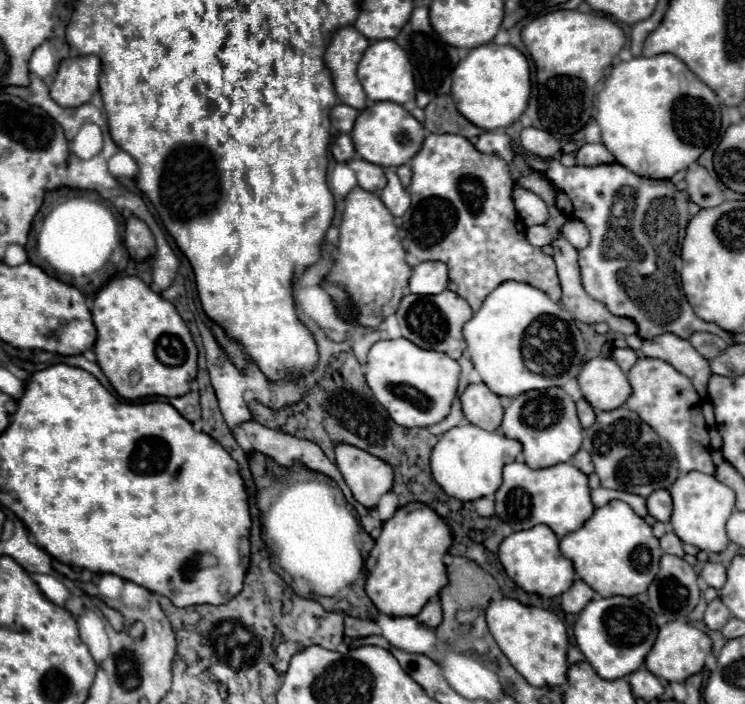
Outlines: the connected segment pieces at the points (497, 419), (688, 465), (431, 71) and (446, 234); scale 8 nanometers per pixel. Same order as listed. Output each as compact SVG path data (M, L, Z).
M484 383L468 385L468 389L460 395L462 411L466 419L486 431L496 431L504 417L504 407L500 397L492 393Z
M638 359L636 367L628 371L628 381L632 385L632 397L626 401L626 407L636 411L644 423L648 423L660 437L668 439L670 447L676 453L680 473L702 471L716 473L716 465L710 455L710 435L708 425L702 415L700 397L692 387L692 381L686 375L680 375L670 363L662 359Z
M416 7L412 11L412 19L404 25L404 31L396 37L396 43L408 53L410 63L414 67L414 79L416 79L416 105L426 107L434 97L450 93L452 89L452 71L460 63L460 49L444 43L436 31L430 25L428 7Z
M428 135L420 153L412 157L412 183L408 187L412 195L412 207L402 217L402 243L408 255L418 261L442 261L450 269L450 281L458 285L458 295L464 297L474 311L482 307L482 301L504 281L522 281L542 289L552 301L560 301L562 289L556 273L554 259L540 247L534 247L526 239L526 227L520 221L512 191L514 179L510 167L498 155L484 155L462 135Z

